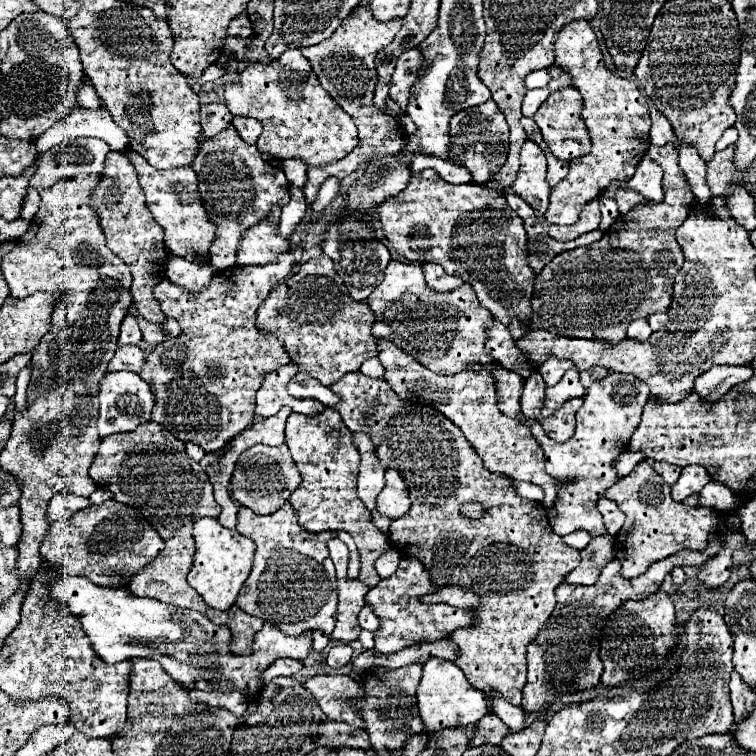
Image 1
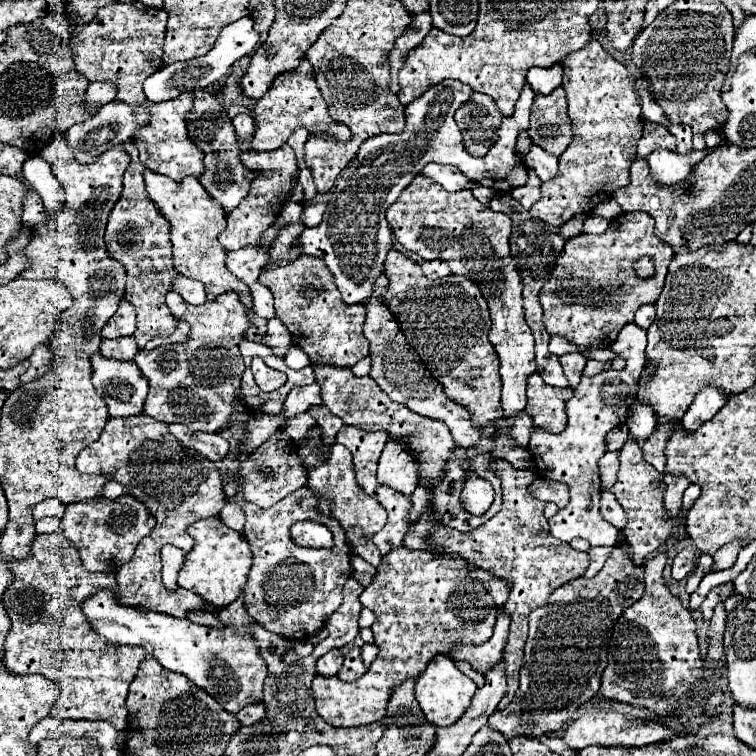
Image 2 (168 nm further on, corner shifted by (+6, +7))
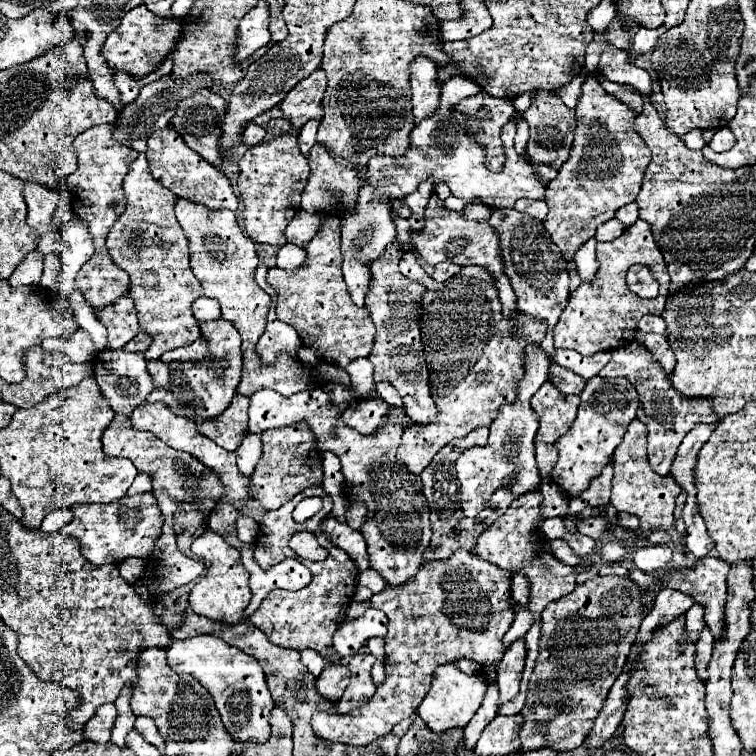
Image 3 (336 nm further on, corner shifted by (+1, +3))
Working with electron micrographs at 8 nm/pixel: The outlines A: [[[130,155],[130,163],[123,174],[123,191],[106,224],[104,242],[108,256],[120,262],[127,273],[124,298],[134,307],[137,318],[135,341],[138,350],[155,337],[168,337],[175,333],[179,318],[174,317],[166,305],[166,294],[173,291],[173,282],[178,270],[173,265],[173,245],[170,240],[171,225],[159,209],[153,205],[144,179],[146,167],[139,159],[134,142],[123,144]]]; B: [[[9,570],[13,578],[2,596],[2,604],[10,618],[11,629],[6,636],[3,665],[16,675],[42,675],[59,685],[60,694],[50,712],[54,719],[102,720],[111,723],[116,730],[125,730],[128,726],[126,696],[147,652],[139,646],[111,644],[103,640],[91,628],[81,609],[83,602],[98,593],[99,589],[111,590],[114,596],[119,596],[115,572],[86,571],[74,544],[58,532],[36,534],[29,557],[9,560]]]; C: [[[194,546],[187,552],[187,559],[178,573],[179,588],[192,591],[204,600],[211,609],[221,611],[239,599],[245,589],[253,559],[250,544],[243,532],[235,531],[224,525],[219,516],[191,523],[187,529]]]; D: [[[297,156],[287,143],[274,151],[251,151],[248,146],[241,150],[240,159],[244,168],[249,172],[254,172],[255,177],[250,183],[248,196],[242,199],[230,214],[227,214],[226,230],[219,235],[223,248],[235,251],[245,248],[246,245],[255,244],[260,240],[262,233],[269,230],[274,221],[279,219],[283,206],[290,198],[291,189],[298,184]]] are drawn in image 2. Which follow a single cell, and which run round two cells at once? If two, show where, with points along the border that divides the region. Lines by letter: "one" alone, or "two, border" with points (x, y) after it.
A: one
B: one
C: one
D: one

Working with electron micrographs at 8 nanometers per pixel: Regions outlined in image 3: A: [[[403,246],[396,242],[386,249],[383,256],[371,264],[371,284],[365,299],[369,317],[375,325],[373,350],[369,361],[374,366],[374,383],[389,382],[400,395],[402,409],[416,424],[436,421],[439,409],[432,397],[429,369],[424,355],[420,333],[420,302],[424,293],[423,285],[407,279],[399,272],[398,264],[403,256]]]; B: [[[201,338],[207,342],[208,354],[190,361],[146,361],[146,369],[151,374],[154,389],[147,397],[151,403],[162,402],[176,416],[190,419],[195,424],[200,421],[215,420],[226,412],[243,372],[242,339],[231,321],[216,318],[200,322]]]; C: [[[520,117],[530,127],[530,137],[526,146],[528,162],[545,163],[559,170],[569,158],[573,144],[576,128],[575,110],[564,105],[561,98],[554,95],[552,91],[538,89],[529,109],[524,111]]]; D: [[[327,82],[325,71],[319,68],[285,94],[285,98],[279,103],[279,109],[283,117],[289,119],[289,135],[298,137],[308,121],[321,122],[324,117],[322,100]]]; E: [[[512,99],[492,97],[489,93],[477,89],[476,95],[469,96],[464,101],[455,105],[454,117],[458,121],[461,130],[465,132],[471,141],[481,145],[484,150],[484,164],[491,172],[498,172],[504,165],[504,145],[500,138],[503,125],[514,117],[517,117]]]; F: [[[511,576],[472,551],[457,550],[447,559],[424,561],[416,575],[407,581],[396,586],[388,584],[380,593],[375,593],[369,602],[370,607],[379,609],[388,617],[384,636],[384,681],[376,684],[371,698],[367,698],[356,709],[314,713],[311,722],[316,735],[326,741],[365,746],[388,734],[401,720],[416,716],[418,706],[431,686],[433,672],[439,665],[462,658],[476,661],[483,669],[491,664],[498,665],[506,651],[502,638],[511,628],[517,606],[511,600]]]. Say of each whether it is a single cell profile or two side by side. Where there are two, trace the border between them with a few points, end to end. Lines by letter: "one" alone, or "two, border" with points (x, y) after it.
A: one
B: one
C: one
D: one
E: one
F: one

